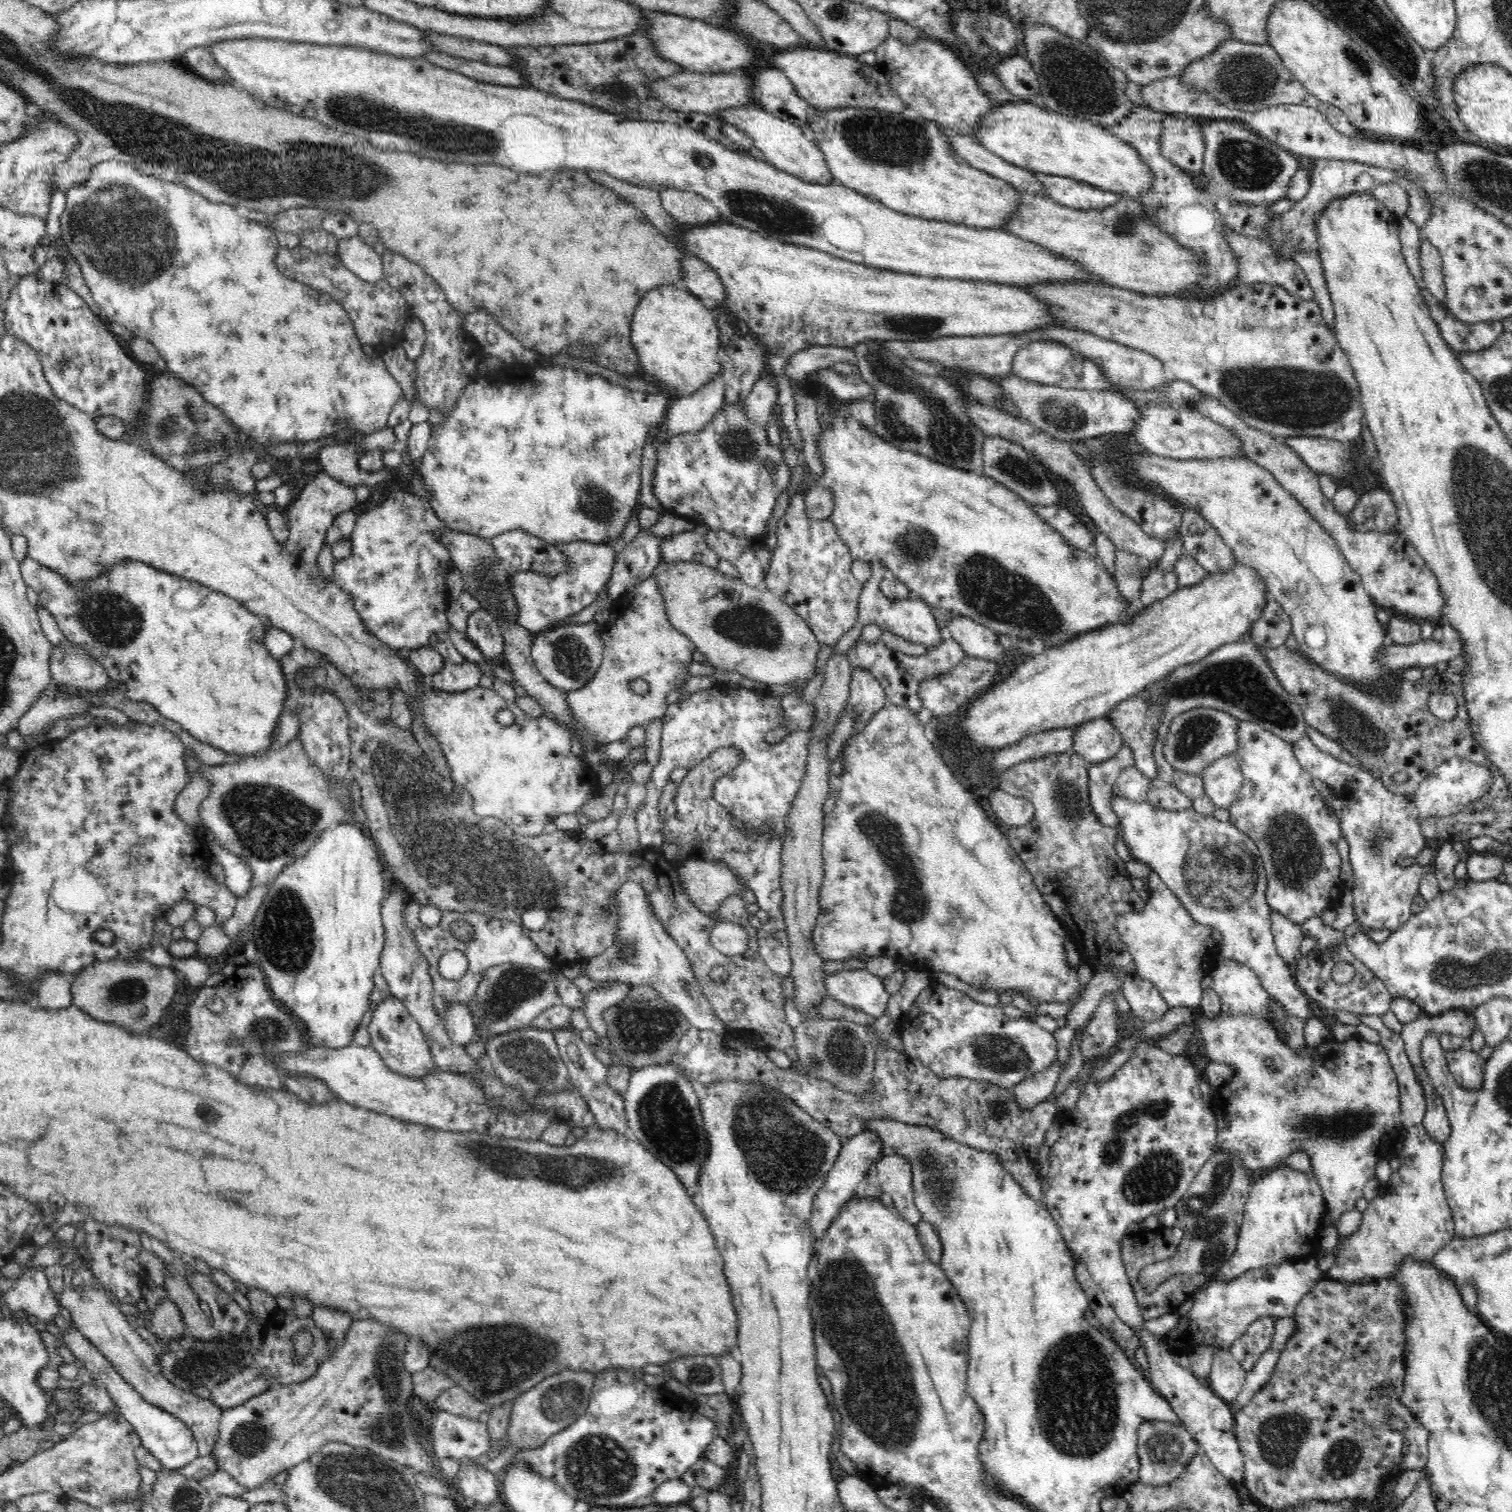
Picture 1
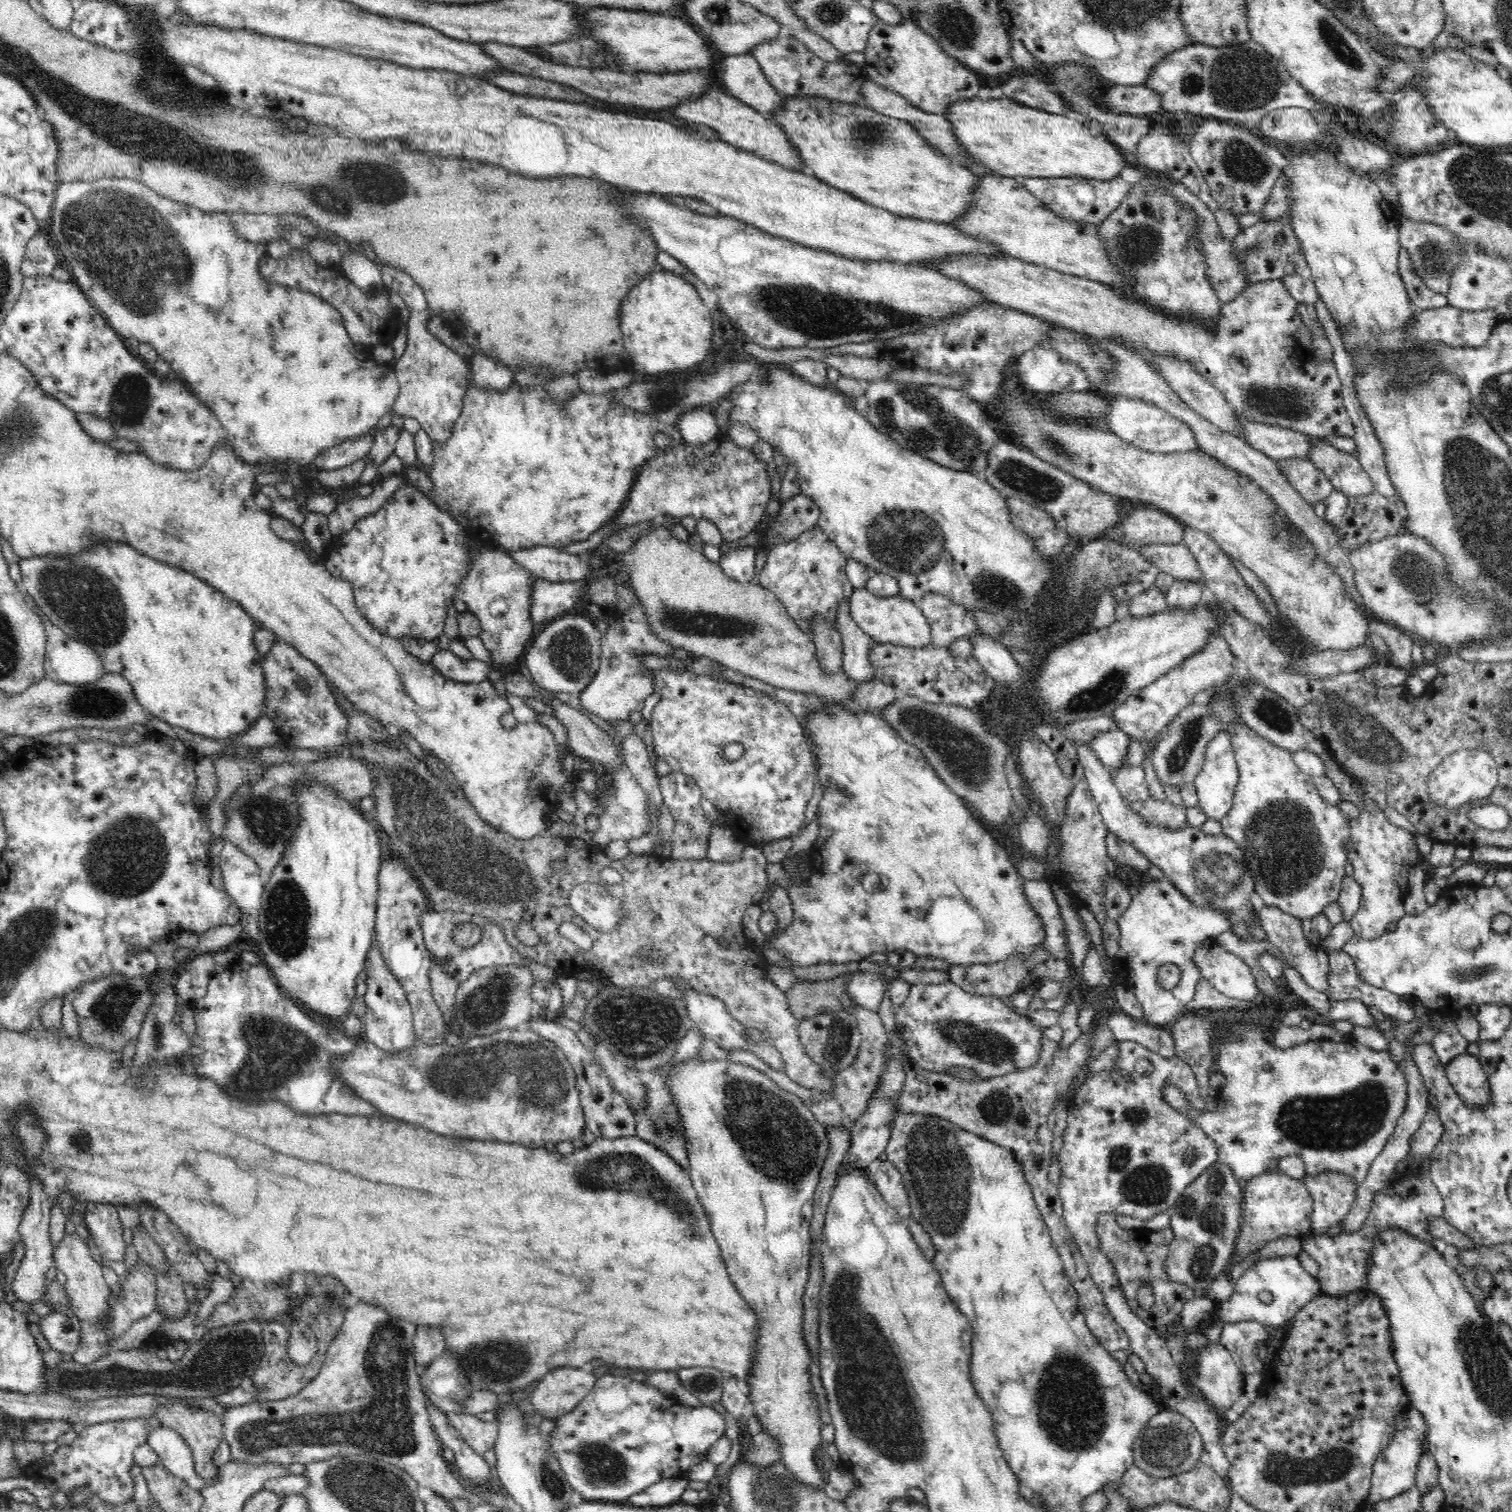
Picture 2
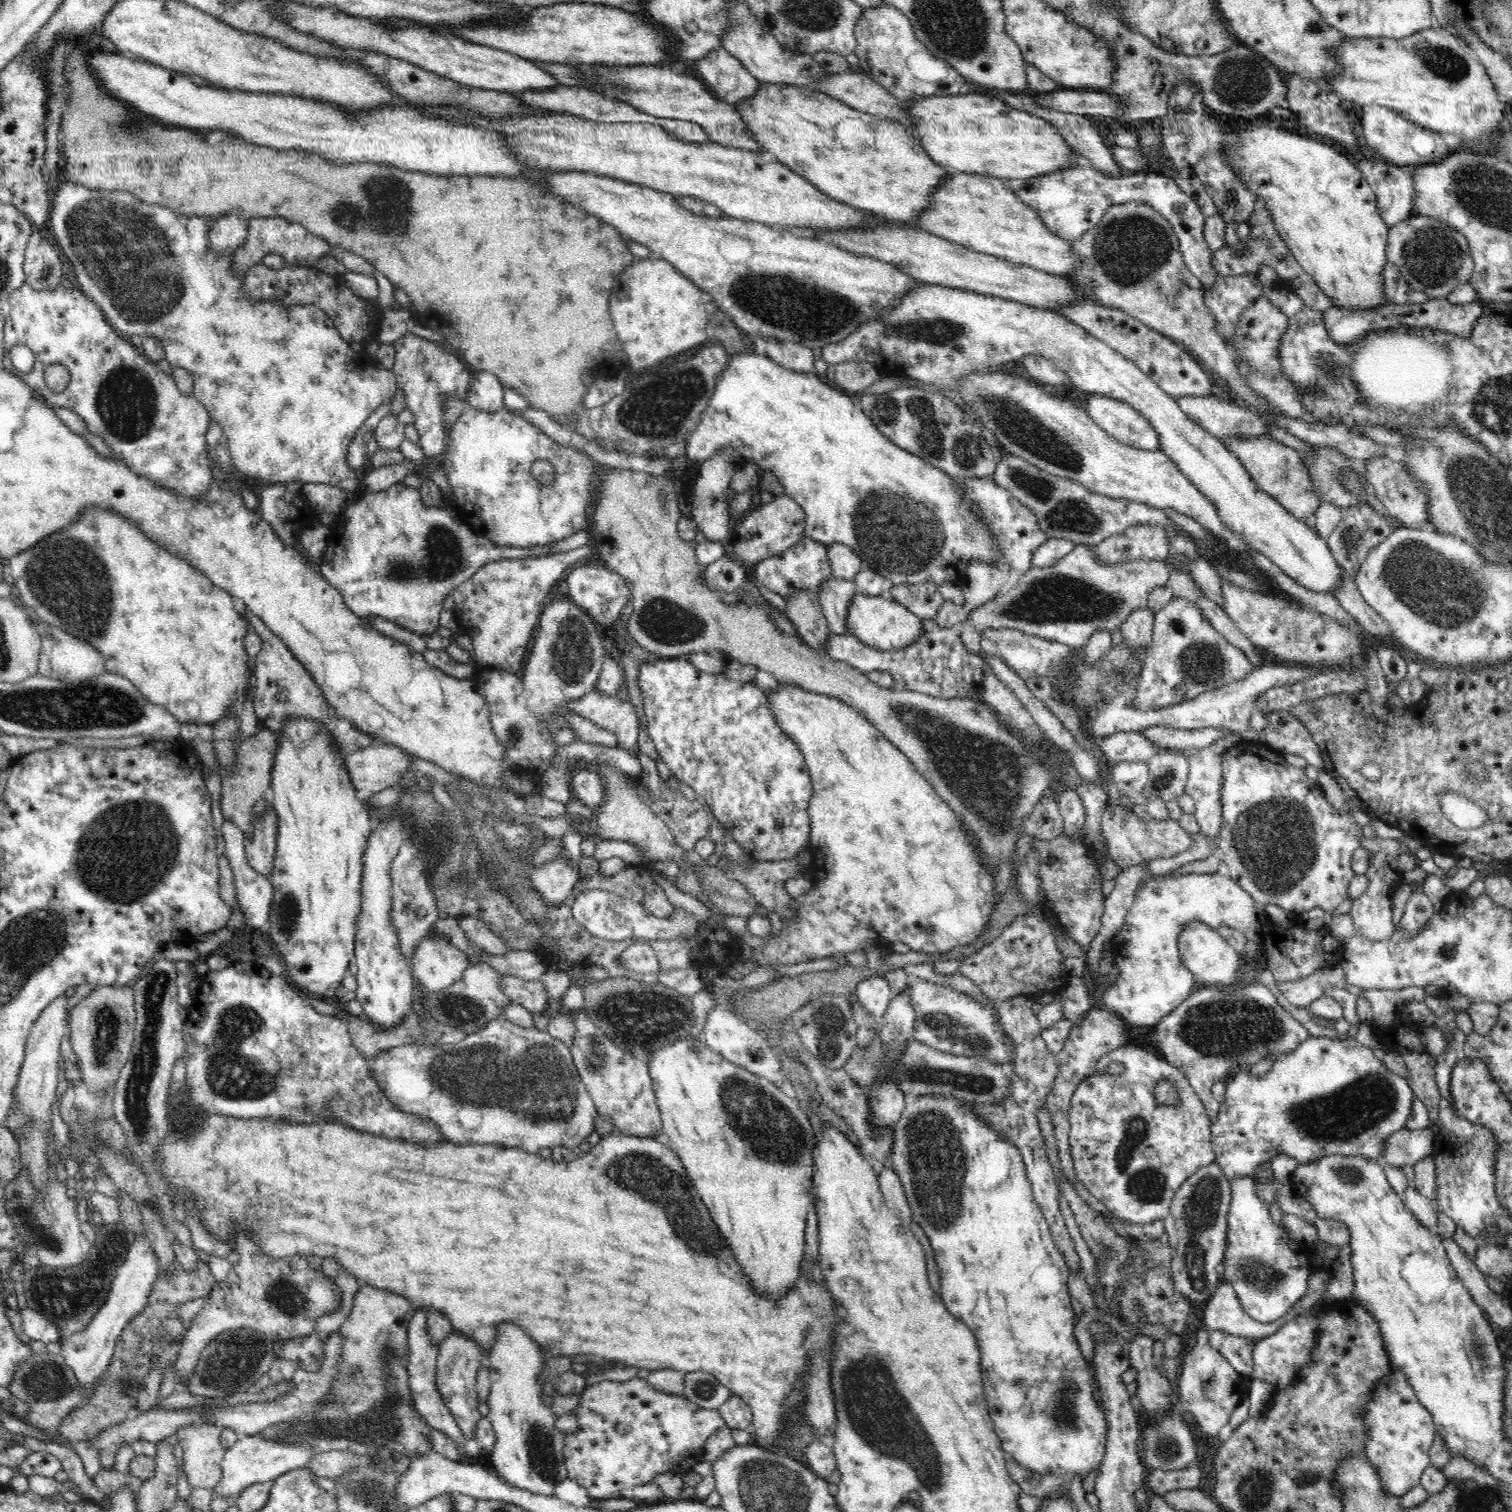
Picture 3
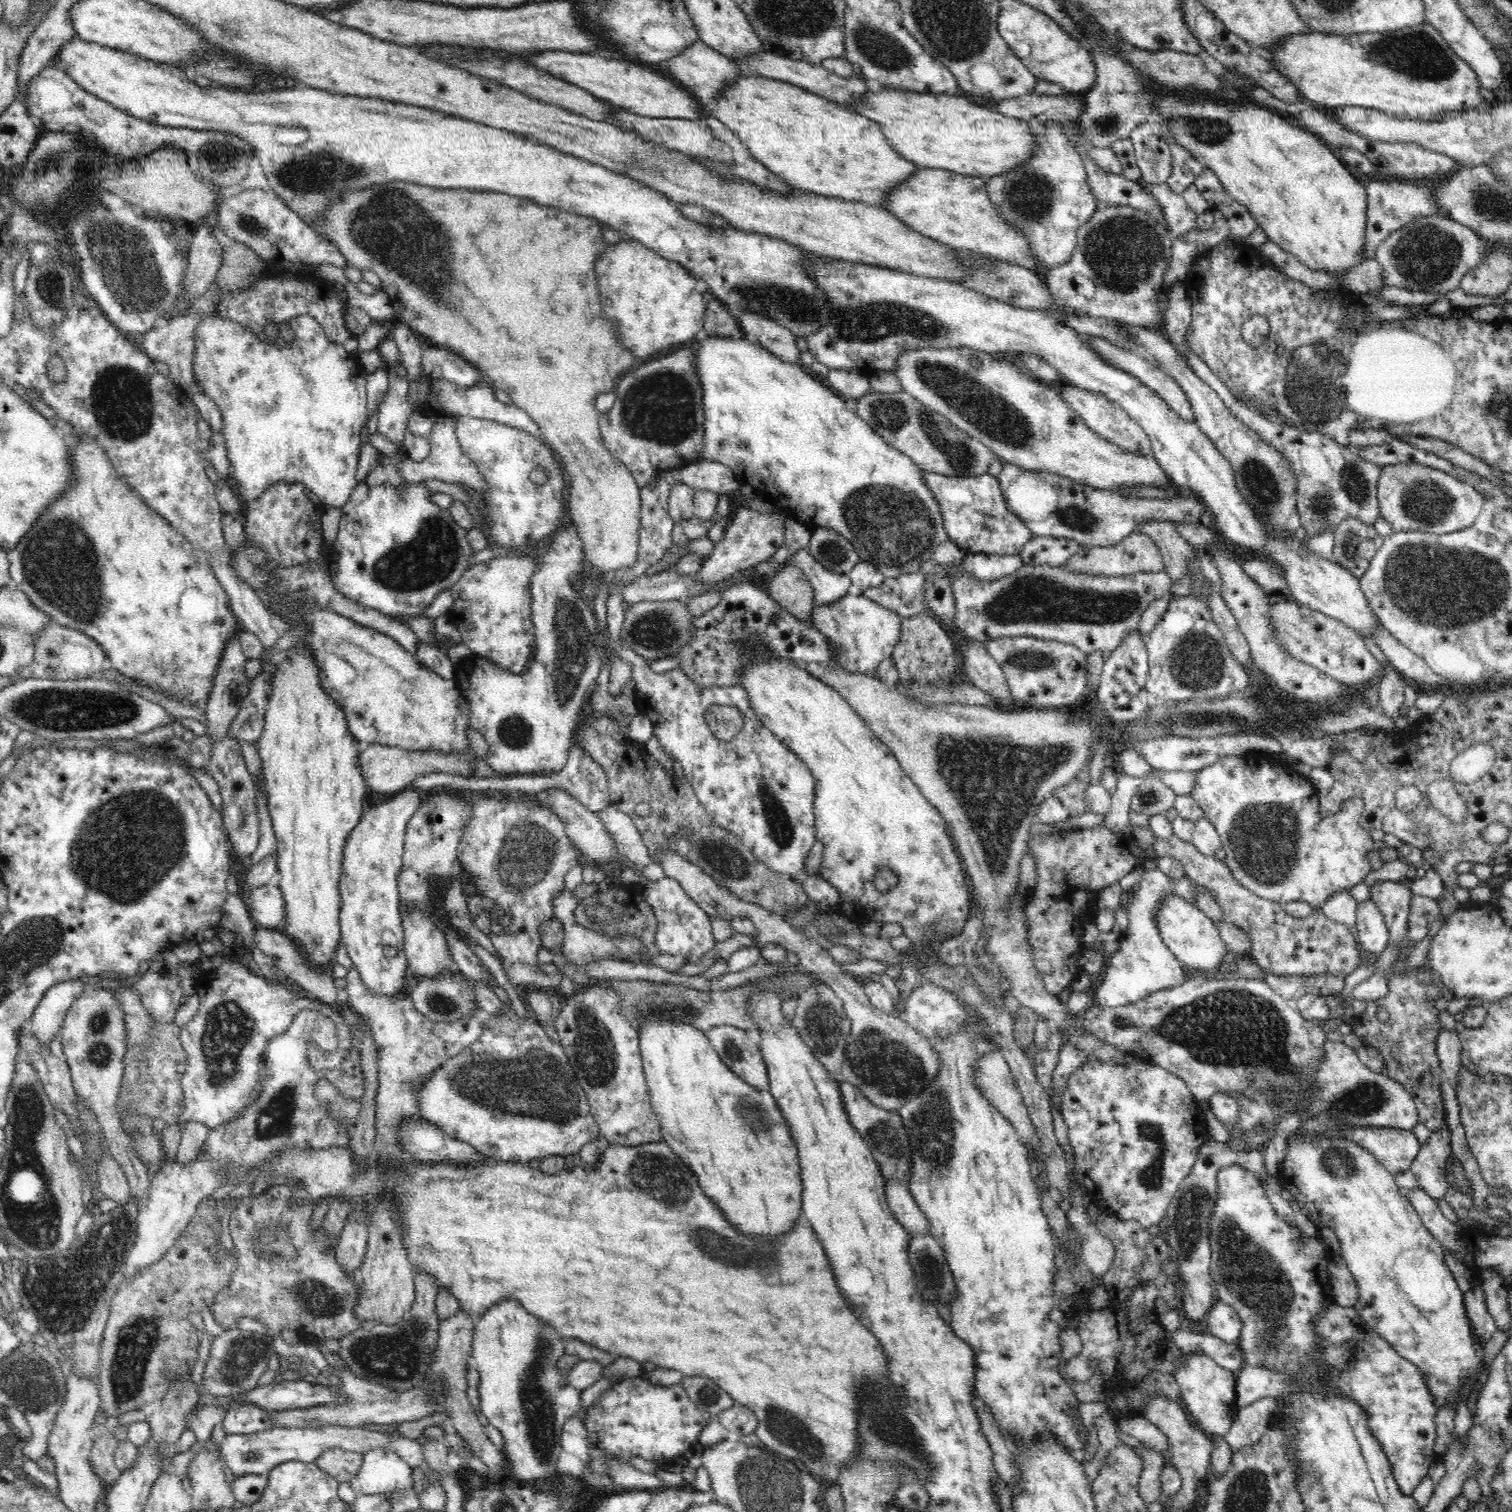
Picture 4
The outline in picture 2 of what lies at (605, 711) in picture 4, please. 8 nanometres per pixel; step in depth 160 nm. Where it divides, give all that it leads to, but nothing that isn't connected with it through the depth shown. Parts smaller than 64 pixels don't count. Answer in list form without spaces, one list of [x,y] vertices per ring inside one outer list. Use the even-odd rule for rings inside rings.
[[[630,719],[619,720],[611,725],[615,734],[621,738],[624,762],[647,794],[649,804],[654,807],[661,805],[664,802],[659,789],[659,775],[652,768],[650,754],[642,737],[634,733],[634,725]]]

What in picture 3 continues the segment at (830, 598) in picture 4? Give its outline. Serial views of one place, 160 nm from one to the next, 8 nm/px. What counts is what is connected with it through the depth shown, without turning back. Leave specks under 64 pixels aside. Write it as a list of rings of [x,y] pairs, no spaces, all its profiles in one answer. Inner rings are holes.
[[[832,577],[820,583],[817,592],[822,612],[832,633],[848,635],[847,614],[852,597],[857,593],[854,580]]]

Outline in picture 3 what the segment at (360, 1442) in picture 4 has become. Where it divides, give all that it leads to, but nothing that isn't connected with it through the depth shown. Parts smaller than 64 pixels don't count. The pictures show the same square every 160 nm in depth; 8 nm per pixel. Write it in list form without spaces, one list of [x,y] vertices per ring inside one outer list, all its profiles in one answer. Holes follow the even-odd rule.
[[[259,1434],[244,1435],[236,1444],[225,1450],[222,1460],[222,1480],[216,1484],[213,1498],[240,1498],[244,1488],[256,1483],[267,1483],[274,1480],[278,1475],[292,1469],[306,1467],[306,1464],[316,1455],[314,1447],[310,1444],[285,1444],[276,1440],[261,1438]]]

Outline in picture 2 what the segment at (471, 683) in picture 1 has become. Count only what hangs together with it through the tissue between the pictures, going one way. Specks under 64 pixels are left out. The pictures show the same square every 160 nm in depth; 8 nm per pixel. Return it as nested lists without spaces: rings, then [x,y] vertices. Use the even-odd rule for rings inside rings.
[[[439,649],[431,663],[440,675],[457,683],[480,683],[488,679],[493,666],[478,659],[463,659],[449,649]]]

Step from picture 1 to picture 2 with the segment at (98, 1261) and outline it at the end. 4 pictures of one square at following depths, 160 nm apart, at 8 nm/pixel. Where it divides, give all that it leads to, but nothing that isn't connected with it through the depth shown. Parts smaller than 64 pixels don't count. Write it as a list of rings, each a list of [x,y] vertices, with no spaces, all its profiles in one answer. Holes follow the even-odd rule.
[[[88,1204],[83,1221],[104,1260],[123,1260],[127,1244],[122,1237],[122,1223],[112,1204]]]

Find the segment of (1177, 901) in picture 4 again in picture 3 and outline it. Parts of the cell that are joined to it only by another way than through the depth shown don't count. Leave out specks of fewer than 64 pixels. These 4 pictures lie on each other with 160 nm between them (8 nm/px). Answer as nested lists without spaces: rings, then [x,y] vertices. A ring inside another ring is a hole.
[[[1190,922],[1180,931],[1178,949],[1186,968],[1195,976],[1198,985],[1209,987],[1232,986],[1233,980],[1238,976],[1238,968],[1244,961],[1241,956],[1220,933],[1200,922]]]

